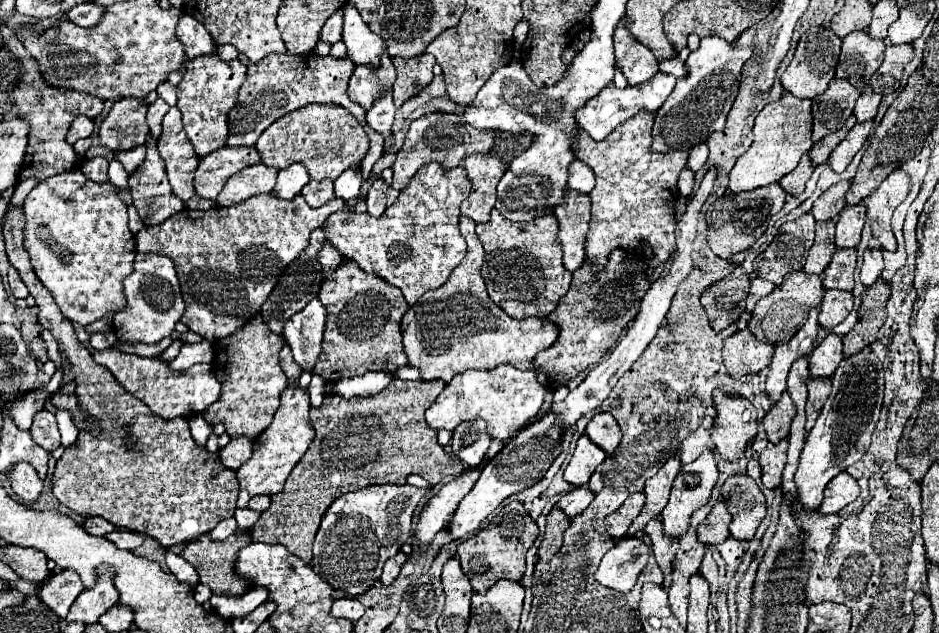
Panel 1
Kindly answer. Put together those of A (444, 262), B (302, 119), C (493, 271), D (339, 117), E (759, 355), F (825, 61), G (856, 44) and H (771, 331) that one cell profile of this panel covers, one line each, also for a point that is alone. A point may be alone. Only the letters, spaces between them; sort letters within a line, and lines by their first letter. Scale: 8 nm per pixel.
A
B D
C
E
F
G
H

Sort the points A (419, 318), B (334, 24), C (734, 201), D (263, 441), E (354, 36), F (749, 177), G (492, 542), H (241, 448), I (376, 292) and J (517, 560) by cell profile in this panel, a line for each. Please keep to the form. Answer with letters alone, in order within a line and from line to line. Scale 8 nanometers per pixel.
A
B
C
D
E
F
G J
H
I

